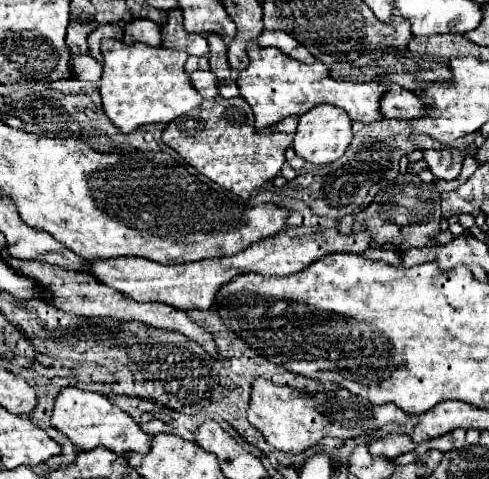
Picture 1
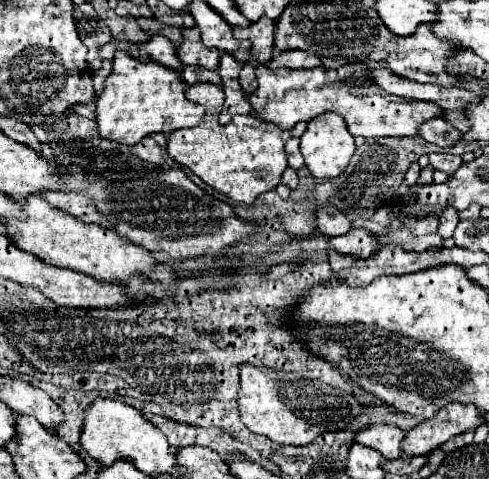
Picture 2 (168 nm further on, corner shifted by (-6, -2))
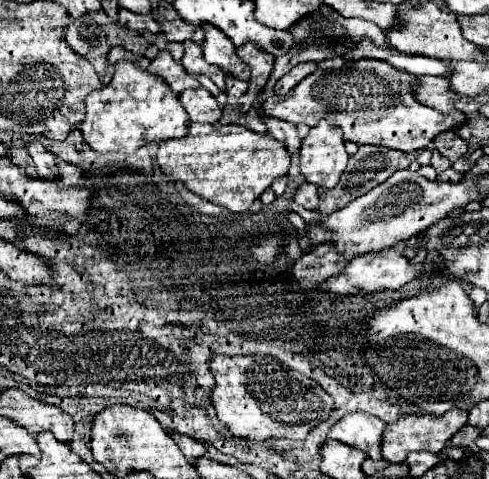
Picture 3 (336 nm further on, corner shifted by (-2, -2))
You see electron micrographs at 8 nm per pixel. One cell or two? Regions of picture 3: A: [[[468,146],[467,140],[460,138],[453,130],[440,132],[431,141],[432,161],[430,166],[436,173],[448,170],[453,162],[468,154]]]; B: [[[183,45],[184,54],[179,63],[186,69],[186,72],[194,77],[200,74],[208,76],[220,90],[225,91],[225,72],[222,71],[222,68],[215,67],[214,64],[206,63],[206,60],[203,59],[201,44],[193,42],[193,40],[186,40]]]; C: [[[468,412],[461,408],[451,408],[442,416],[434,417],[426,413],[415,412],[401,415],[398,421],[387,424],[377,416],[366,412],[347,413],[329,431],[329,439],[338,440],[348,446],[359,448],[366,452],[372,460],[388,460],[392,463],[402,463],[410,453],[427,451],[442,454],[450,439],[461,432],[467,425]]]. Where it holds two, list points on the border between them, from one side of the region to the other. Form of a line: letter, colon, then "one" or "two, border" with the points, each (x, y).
A: two, border (431, 148), (437, 149), (452, 162)
B: one
C: two, border (387, 424), (382, 439), (383, 458)

